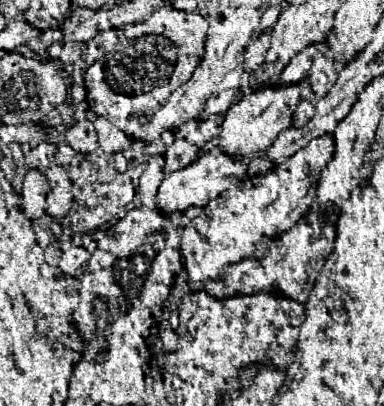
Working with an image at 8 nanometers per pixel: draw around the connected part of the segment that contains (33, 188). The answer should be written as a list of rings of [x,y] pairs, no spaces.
[[[28,169],[24,175],[20,192],[22,211],[28,217],[40,217],[40,213],[44,209],[46,195],[48,195],[48,181],[46,181],[46,177],[40,171],[36,171],[36,169]]]

